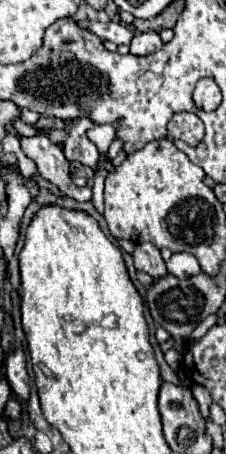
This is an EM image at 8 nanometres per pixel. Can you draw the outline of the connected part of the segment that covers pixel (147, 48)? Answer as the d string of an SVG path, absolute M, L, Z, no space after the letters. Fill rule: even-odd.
M137 32L137 36L131 40L131 54L133 56L149 56L157 52L163 46L157 32Z

